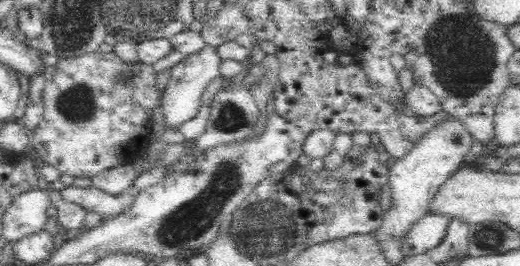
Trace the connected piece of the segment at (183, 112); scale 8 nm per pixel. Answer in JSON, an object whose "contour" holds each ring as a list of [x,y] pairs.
{"contour":[[[206,45],[198,53],[193,53],[170,70],[169,85],[162,93],[159,103],[164,115],[165,129],[168,127],[178,129],[183,121],[191,119],[197,113],[199,105],[203,103],[201,100],[203,91],[213,79],[220,77],[221,63],[223,60],[219,58],[219,48]]]}

